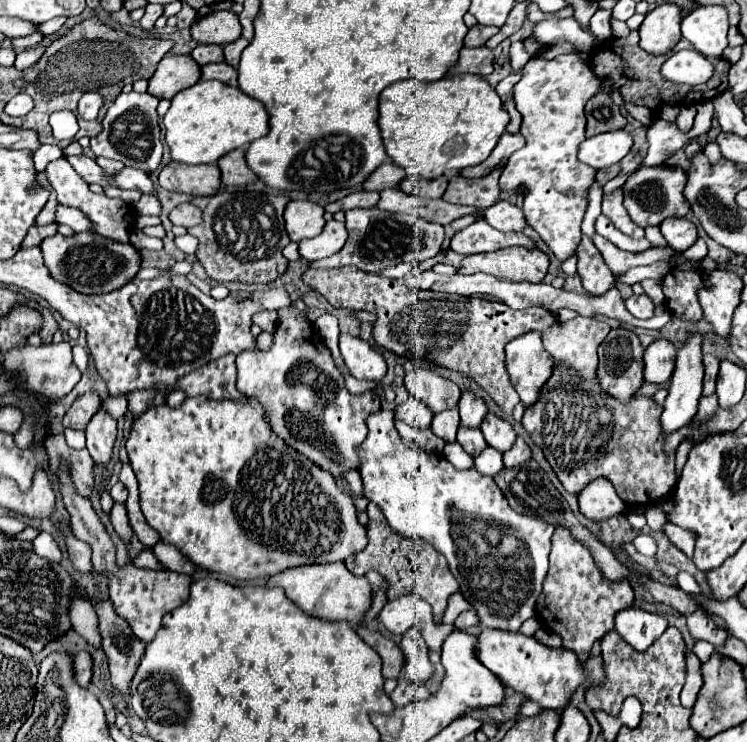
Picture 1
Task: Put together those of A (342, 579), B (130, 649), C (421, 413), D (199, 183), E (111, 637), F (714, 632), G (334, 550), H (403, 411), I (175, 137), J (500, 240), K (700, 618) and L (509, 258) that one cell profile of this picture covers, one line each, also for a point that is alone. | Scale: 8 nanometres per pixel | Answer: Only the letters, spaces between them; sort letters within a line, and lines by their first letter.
A
B E
C H
D
F K
G
I
J
L

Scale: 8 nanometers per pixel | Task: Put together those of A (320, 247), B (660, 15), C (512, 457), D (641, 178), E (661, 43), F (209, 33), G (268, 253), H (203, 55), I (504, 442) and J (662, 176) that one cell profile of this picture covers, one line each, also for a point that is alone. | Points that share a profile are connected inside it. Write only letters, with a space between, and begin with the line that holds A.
A
B E
C
D J
F
G
H
I

